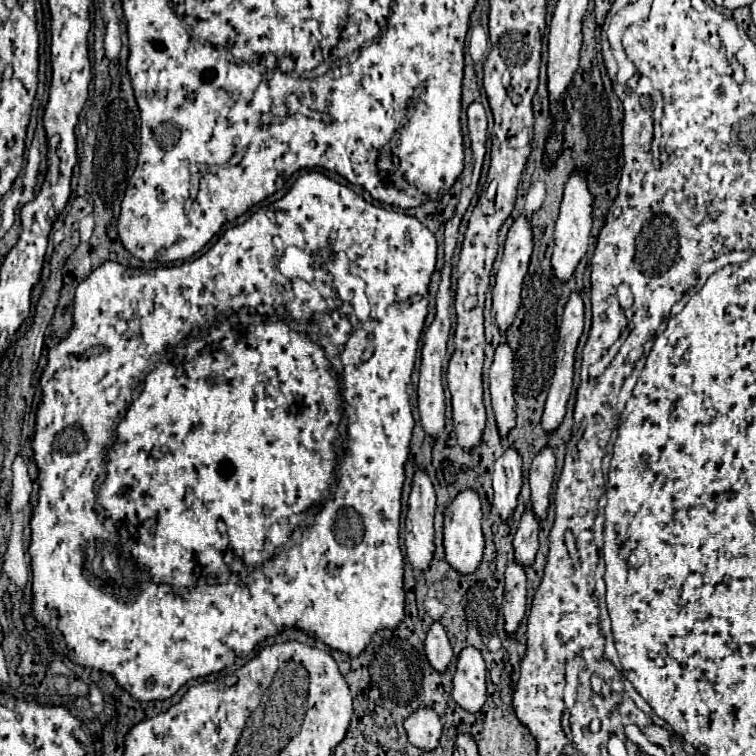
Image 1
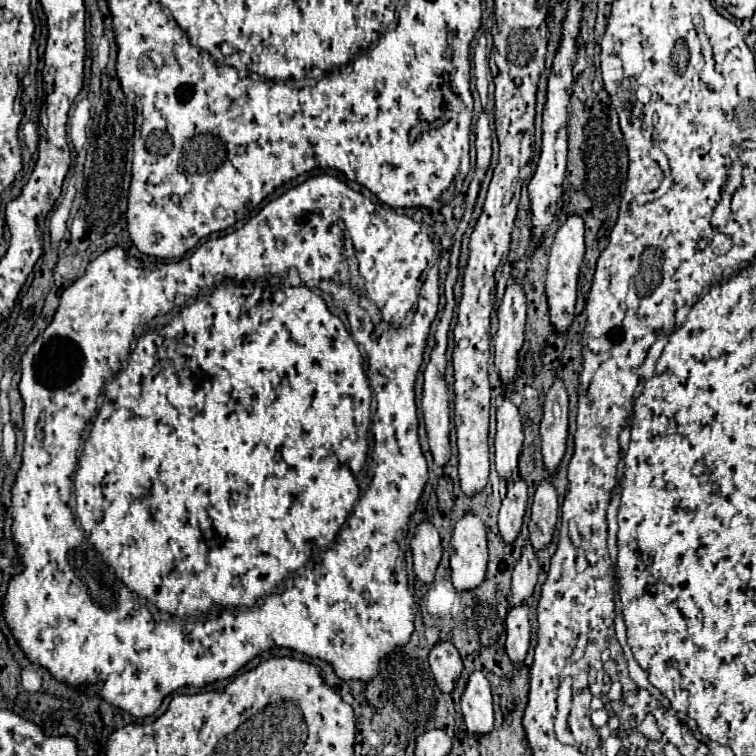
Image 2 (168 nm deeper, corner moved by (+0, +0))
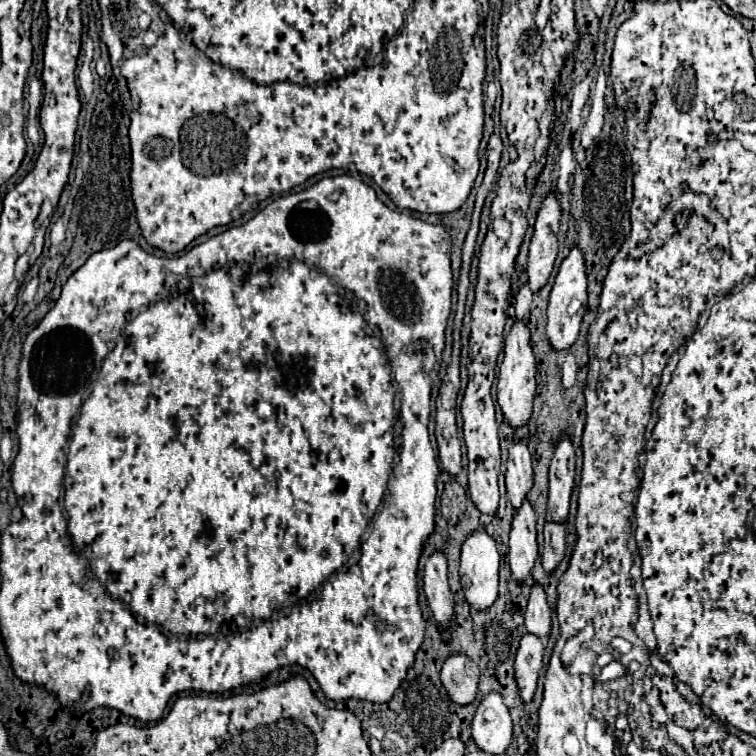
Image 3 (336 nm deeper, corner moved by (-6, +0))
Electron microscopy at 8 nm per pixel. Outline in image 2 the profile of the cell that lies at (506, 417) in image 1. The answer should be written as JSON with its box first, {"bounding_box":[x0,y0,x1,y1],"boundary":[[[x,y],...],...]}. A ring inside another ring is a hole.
{"bounding_box":[494,395,524,481],"boundary":[[[508,395],[502,399],[502,405],[496,411],[496,421],[498,421],[498,431],[496,431],[496,441],[494,441],[496,471],[504,481],[510,481],[518,465],[518,457],[522,453],[524,433],[522,433],[518,409]]]}

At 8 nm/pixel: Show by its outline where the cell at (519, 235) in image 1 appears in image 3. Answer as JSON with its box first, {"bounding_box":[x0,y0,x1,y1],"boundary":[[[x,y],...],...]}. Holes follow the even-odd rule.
{"bounding_box":[498,319,536,427],"boundary":[[[516,319],[510,333],[504,341],[504,359],[498,371],[498,405],[502,407],[504,417],[510,421],[510,425],[520,427],[530,419],[532,413],[532,399],[536,393],[536,361],[530,345],[530,331],[522,319]]]}

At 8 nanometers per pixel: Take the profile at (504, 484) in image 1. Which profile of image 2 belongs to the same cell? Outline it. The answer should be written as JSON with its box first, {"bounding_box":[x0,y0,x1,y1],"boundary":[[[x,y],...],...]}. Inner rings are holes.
{"bounding_box":[498,479,528,543],"boundary":[[[522,479],[514,481],[514,485],[508,485],[508,495],[502,501],[500,515],[498,515],[498,529],[504,539],[504,543],[514,543],[522,529],[522,521],[526,515],[528,505],[528,489]]]}

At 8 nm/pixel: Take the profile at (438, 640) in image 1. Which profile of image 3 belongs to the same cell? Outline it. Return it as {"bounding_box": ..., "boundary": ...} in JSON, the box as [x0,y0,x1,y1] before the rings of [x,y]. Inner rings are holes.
{"bounding_box":[440,653,478,705],"boundary":[[[464,653],[450,655],[440,669],[442,685],[446,687],[450,699],[458,705],[466,705],[474,701],[476,689],[478,689],[478,667],[472,659],[468,659]]]}

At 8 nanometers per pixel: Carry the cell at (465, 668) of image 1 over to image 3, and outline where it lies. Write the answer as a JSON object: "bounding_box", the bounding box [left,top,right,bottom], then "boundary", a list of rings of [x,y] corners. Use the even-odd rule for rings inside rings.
{"bounding_box":[472,691,512,755],"boundary":[[[496,691],[484,695],[472,719],[472,739],[480,749],[500,755],[512,741],[512,719],[504,697]]]}

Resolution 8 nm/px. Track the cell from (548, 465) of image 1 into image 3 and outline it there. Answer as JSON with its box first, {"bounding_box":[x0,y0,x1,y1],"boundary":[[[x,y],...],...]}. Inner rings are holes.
{"bounding_box":[542,521,566,573],"boundary":[[[546,521],[544,523],[544,551],[542,551],[542,565],[550,573],[562,561],[566,545],[564,545],[564,523]]]}

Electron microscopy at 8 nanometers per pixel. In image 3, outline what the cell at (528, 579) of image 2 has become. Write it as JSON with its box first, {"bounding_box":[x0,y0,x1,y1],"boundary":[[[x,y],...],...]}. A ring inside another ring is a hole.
{"bounding_box":[524,583,550,639],"boundary":[[[534,583],[530,587],[530,597],[528,597],[524,621],[526,621],[528,633],[534,633],[542,639],[548,637],[548,633],[550,633],[550,607],[546,603],[546,595],[544,595],[544,589],[540,583]]]}

